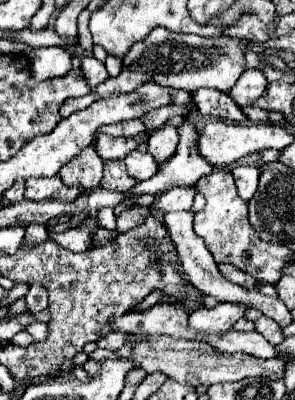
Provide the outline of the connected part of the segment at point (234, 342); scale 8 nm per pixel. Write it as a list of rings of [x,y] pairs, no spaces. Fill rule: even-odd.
[[[230,329],[222,334],[207,335],[204,341],[223,353],[249,353],[249,355],[261,357],[261,359],[269,359],[269,357],[277,355],[273,351],[273,345],[269,345],[267,339],[257,331],[241,332]]]

